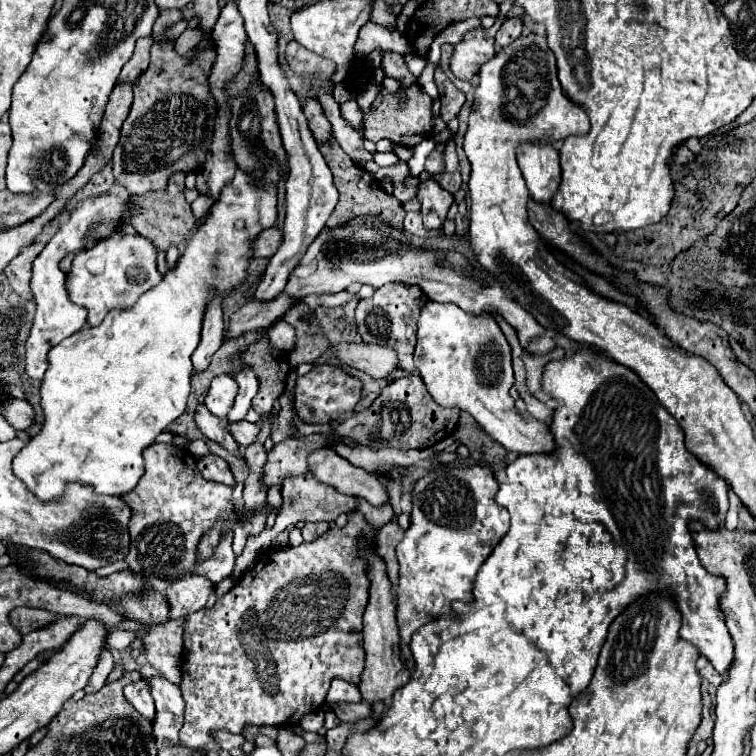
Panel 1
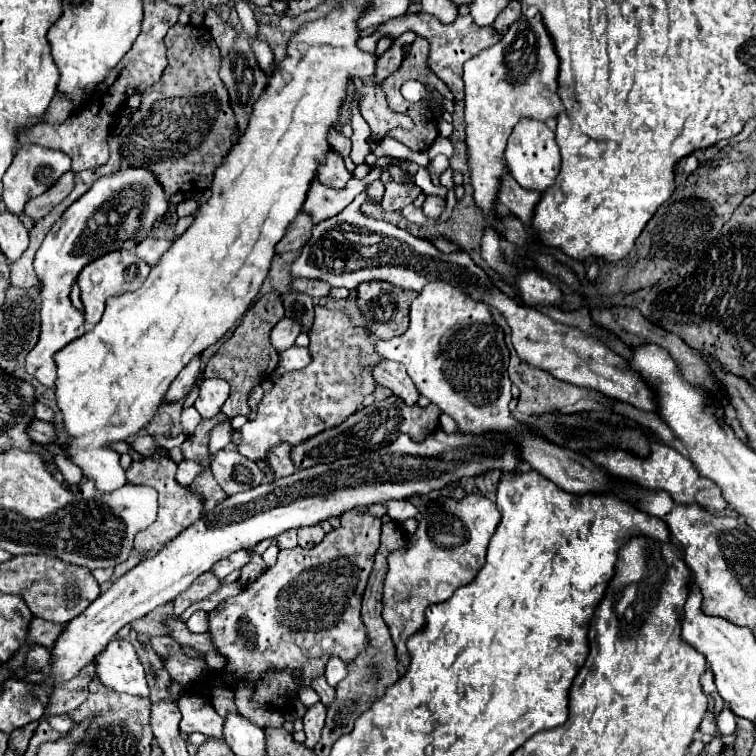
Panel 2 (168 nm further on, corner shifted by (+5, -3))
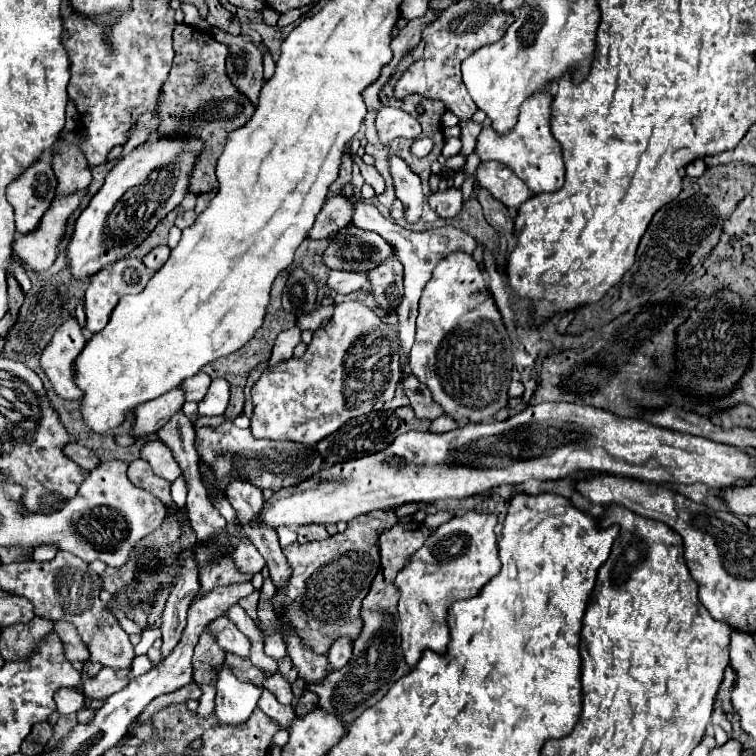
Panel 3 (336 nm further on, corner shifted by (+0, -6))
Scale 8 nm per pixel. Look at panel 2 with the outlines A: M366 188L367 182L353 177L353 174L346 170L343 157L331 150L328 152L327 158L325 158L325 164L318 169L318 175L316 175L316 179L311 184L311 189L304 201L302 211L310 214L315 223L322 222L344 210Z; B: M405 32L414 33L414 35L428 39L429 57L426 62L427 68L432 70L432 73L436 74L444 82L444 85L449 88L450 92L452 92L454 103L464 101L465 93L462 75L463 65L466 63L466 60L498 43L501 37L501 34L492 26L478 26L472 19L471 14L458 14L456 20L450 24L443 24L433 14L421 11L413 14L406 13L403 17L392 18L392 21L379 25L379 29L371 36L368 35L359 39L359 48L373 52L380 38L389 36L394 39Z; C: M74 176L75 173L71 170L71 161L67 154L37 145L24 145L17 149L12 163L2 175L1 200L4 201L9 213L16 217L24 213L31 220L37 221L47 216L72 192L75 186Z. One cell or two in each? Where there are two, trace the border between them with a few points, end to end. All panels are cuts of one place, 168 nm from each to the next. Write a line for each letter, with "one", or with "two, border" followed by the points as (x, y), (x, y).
A: two, border (353, 177), (346, 183), (344, 188), (339, 189), (329, 188), (316, 180)
B: one
C: two, border (70, 170), (66, 171), (47, 190), (33, 197), (24, 206), (24, 212)

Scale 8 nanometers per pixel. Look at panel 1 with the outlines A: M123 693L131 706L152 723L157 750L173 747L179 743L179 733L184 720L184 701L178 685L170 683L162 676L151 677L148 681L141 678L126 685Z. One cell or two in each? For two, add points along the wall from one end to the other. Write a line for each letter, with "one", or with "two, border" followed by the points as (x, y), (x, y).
A: two, border (146, 681), (155, 709), (152, 723)

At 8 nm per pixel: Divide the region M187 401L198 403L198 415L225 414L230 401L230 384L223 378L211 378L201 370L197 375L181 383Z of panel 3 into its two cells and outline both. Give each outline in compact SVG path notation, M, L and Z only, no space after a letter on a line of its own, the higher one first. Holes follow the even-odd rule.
M201 370L197 375L190 377L186 382L181 383L180 387L185 389L185 398L187 401L199 403L204 399L209 386L211 385L212 378Z
M212 378L211 385L198 404L198 415L215 416L225 414L230 401L230 384L223 378Z

